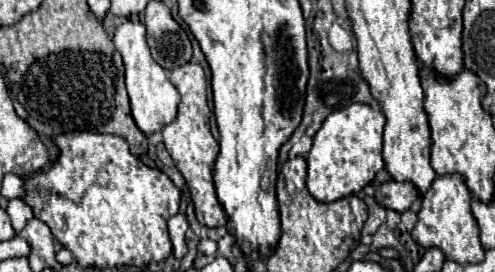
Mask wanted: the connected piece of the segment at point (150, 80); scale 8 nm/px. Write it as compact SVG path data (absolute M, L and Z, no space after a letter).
M126 20L124 24L120 24L114 32L114 44L124 58L124 68L126 68L124 76L126 76L126 90L132 104L132 116L138 128L146 136L150 136L176 118L180 94L176 86L168 80L168 72L152 58L146 42L146 26L142 20Z

